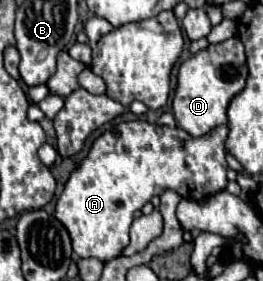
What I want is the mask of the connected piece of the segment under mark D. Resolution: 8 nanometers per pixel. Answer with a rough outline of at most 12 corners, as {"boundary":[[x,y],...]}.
{"boundary":[[231,37],[181,63],[173,115],[201,137],[227,123],[245,87],[243,43]]}

